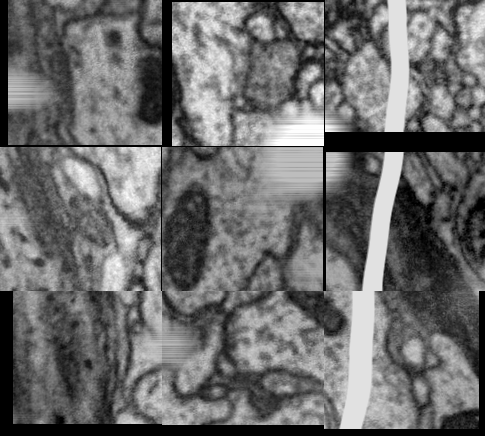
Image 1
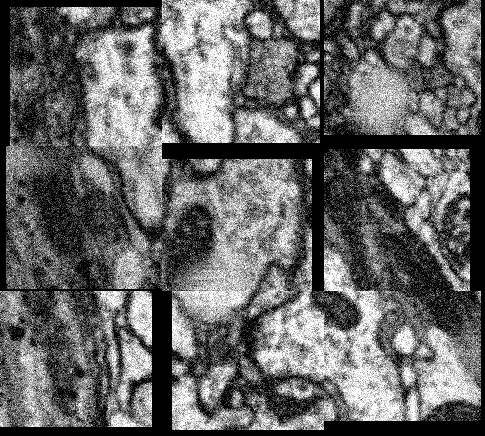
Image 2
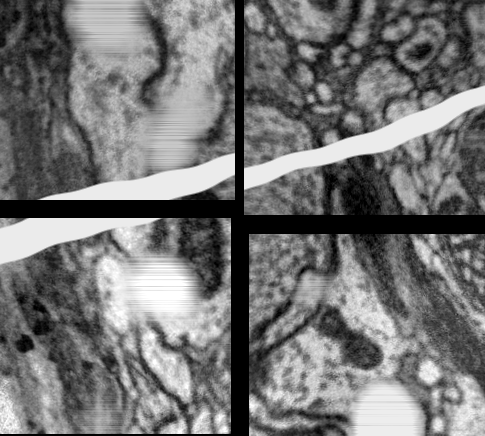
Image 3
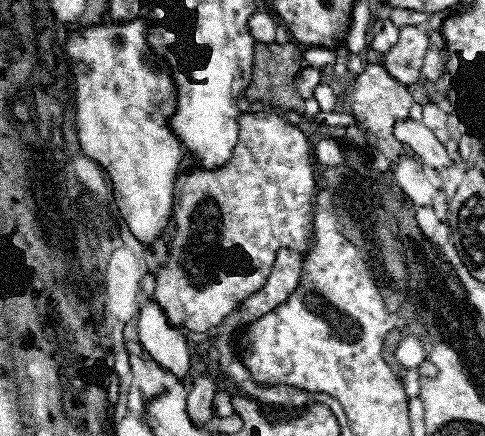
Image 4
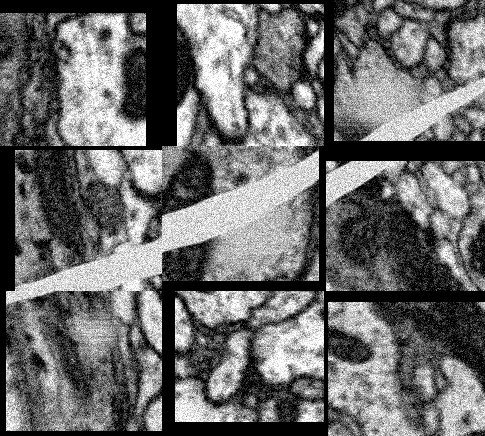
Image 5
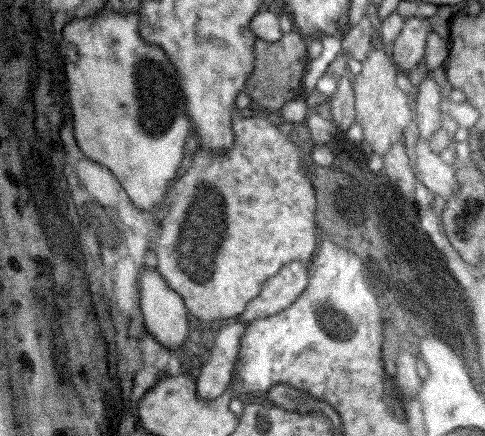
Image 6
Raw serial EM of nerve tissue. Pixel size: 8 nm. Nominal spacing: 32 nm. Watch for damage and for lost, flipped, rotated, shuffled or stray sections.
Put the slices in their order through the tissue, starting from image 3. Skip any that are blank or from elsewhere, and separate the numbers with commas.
3, 4, 2, 1, 5, 6

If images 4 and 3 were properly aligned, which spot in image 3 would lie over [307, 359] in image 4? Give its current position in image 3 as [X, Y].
[320, 382]

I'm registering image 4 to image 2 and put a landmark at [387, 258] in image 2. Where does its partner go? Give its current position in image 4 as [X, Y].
[402, 255]

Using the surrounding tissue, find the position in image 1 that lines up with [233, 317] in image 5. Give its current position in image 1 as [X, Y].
[210, 299]

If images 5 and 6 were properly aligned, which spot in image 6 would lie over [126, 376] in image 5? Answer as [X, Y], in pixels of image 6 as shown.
[121, 370]

